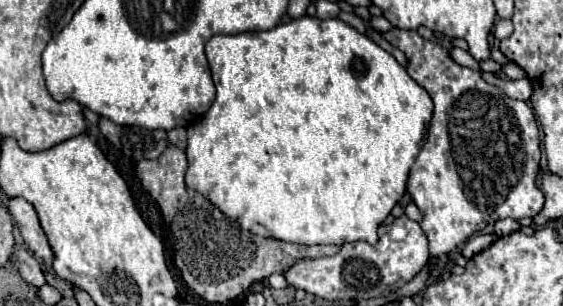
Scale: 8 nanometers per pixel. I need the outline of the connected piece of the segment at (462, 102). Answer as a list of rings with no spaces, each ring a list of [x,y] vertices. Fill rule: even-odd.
[[[396,27],[384,33],[384,39],[408,57],[410,77],[418,85],[422,85],[434,101],[434,115],[428,127],[428,139],[410,169],[408,193],[424,215],[420,227],[430,241],[430,255],[434,257],[430,275],[436,277],[444,271],[444,265],[448,263],[446,255],[456,245],[464,243],[470,235],[486,229],[498,219],[534,217],[542,209],[544,197],[536,185],[536,171],[542,157],[540,133],[536,127],[534,111],[528,103],[510,99],[500,87],[486,83],[478,71],[458,65],[444,47],[422,39],[416,31],[404,31]]]

